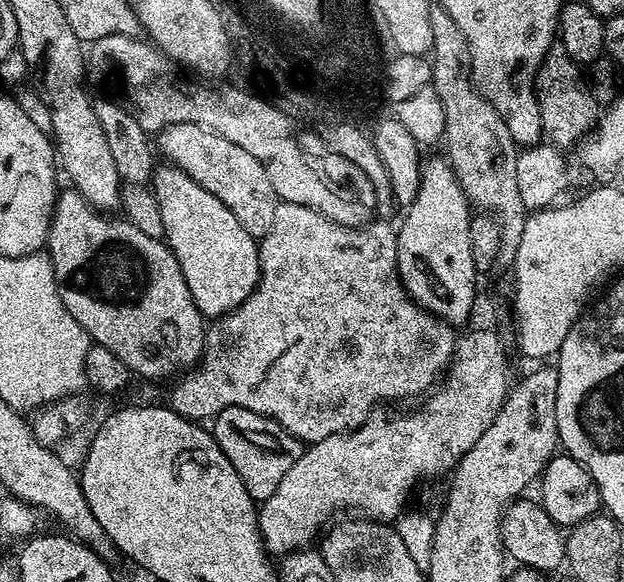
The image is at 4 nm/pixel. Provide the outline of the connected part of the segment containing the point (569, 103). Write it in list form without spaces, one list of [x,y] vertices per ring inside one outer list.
[[[552,45],[547,50],[547,56],[543,58],[543,63],[535,74],[534,88],[541,109],[543,134],[549,137],[554,146],[568,149],[579,138],[580,142],[598,123],[601,105],[593,97],[584,68],[565,53],[562,45]]]

